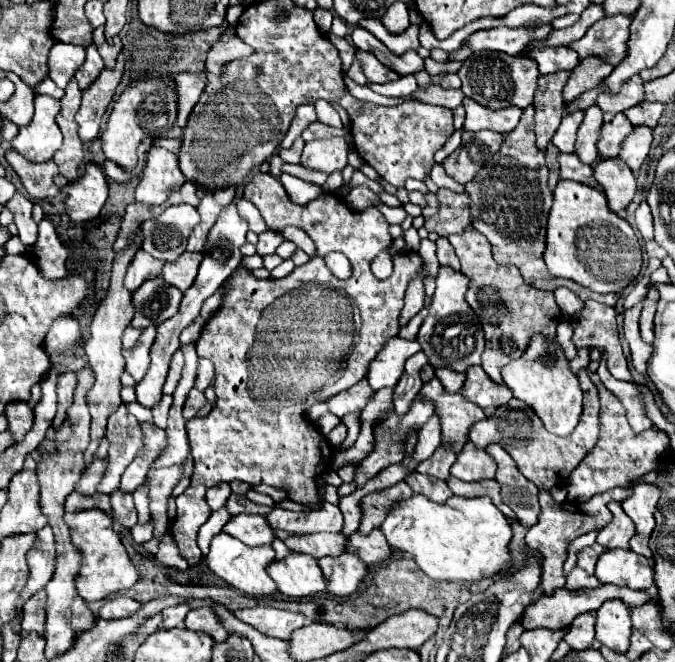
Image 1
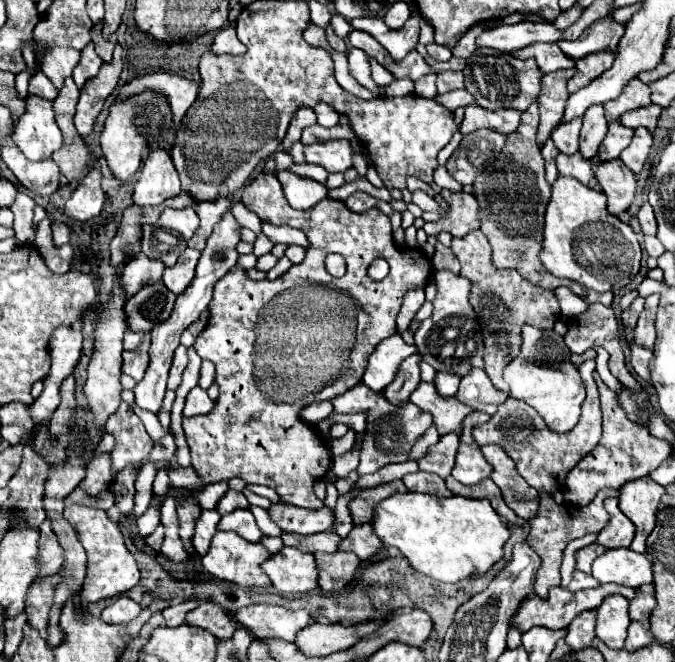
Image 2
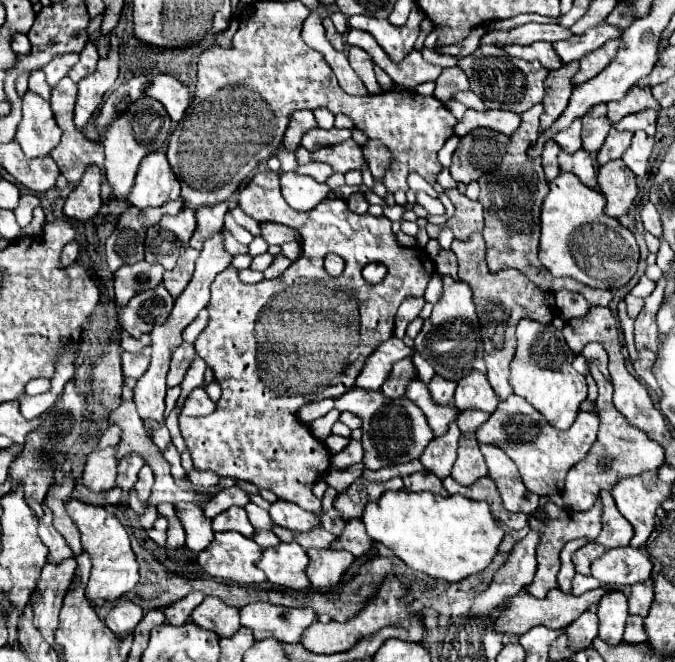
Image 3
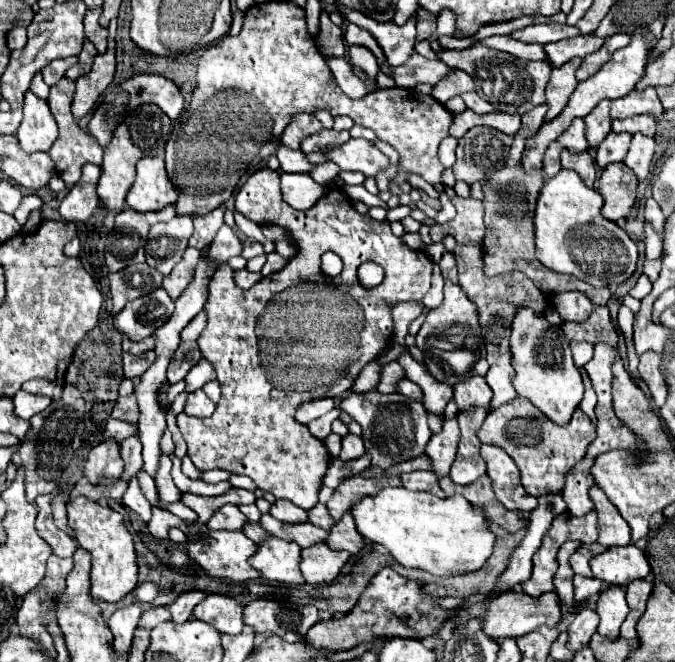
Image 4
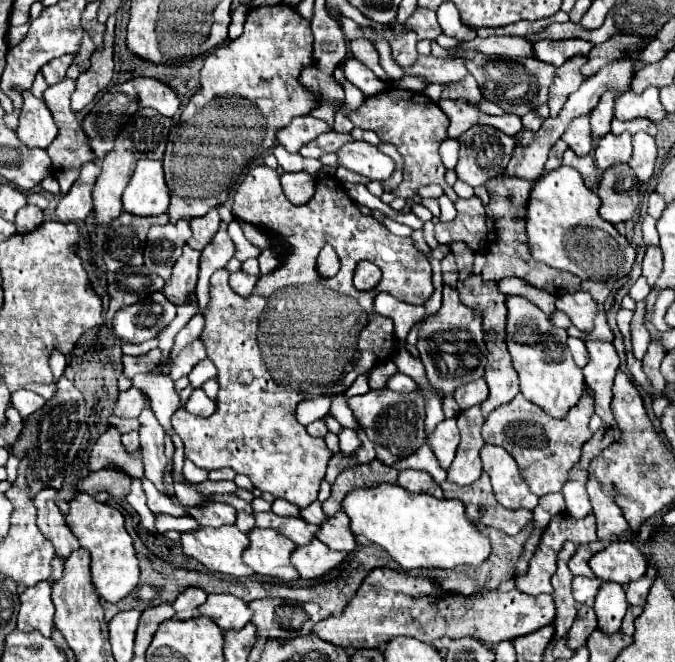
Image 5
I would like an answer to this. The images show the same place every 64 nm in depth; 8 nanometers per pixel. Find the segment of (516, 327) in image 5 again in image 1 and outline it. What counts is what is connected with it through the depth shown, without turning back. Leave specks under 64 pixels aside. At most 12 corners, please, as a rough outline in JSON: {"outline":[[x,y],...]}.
{"outline":[[532,338],[504,384],[568,436],[582,392],[560,344]]}

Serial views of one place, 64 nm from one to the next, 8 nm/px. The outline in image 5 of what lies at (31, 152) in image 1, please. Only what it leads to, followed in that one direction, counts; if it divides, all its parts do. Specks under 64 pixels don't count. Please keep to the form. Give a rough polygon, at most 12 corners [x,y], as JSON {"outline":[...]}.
{"outline":[[30,90],[16,134],[28,148],[48,148],[58,128]]}

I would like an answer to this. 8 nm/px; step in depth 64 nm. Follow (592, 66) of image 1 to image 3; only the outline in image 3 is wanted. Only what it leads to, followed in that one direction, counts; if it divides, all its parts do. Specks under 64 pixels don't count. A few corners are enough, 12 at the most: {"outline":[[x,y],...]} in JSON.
{"outline":[[618,40],[580,60],[572,84],[588,82],[614,60]]}

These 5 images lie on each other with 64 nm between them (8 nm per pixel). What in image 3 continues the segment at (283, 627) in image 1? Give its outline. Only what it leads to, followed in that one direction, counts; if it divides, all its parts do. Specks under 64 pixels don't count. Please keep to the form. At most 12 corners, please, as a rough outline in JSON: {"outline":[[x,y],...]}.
{"outline":[[270,602],[240,608],[256,640],[296,644],[314,620],[312,608]]}

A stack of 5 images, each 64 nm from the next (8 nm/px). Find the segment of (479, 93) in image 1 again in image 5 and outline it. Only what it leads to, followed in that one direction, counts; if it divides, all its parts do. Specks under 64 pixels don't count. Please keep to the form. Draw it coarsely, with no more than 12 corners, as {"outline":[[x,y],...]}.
{"outline":[[456,54],[464,58],[482,98],[524,116],[546,104],[556,68],[536,58]]}

